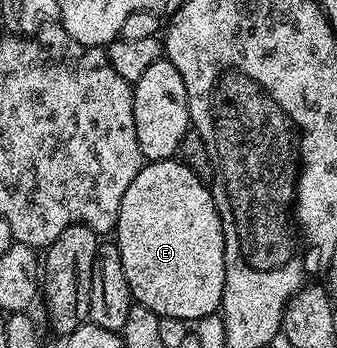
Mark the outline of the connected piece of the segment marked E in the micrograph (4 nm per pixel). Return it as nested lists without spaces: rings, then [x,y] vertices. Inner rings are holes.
[[[172,158],[149,161],[142,166],[141,172],[135,177],[135,181],[131,181],[131,185],[127,185],[127,193],[123,193],[123,201],[119,205],[119,217],[115,228],[115,242],[123,257],[123,273],[127,273],[127,285],[131,289],[134,300],[140,306],[151,309],[161,317],[179,317],[186,321],[196,321],[208,315],[218,314],[223,297],[223,285],[225,284],[223,221],[219,217],[219,209],[215,205],[213,192],[207,186],[206,180],[195,177],[195,173],[191,173],[191,169],[187,169],[187,165],[178,163],[176,158]]]

